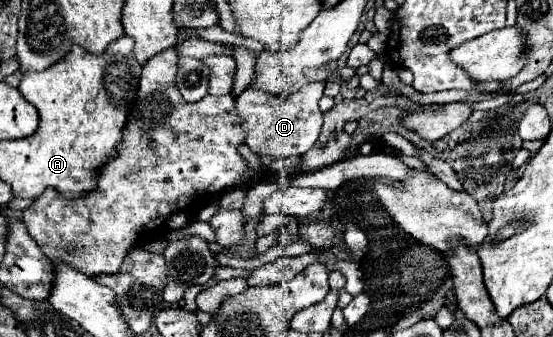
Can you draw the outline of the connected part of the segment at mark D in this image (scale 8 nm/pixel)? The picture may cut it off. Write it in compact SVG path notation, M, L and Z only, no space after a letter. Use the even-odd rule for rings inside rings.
M315 81L305 87L301 87L297 93L289 95L287 99L283 97L273 97L273 93L265 93L261 89L253 89L251 85L235 99L237 113L243 119L243 129L247 133L245 143L251 147L253 153L257 155L271 155L271 157L291 157L291 155L303 155L319 137L321 125L323 125L323 113L319 109L319 99L323 97L325 81Z

